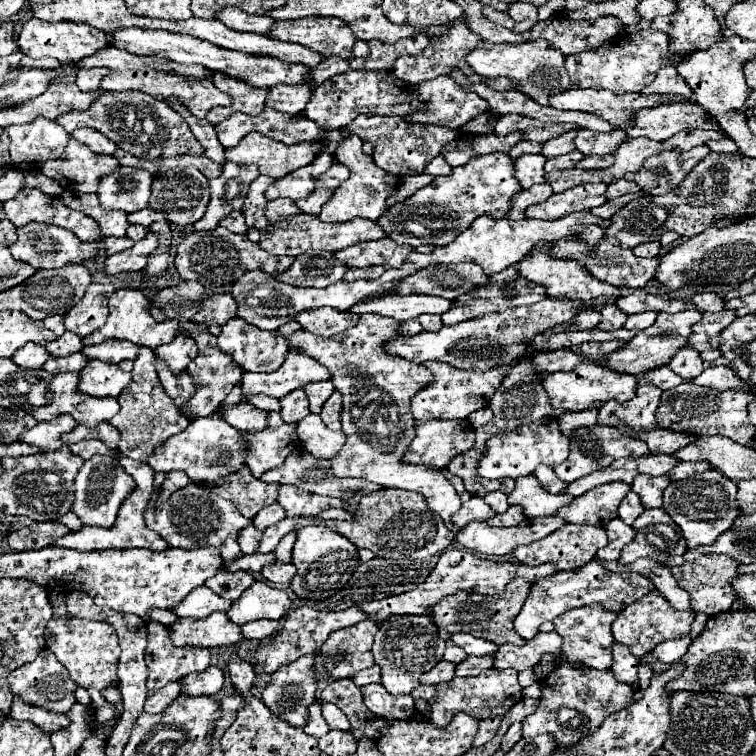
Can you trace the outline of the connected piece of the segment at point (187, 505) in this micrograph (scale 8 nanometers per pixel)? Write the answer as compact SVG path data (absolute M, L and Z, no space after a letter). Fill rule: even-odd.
M189 483L187 487L175 491L159 513L151 505L147 505L145 523L151 531L159 533L169 543L169 547L199 549L199 547L211 545L221 553L223 561L229 563L239 557L241 549L237 543L237 537L241 529L245 529L245 525L249 525L251 521L245 519L231 501L219 497L209 487L199 483Z

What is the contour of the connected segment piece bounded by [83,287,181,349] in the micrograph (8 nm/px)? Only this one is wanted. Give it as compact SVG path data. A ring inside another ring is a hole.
M119 287L109 297L107 323L101 329L97 329L97 333L91 333L89 337L85 337L83 343L85 345L95 345L95 343L103 343L107 339L127 339L135 345L145 345L145 347L155 349L159 345L165 345L165 343L173 341L179 333L181 333L181 323L177 319L155 323L151 313L147 313L147 297L143 295L143 291L139 291L135 287Z

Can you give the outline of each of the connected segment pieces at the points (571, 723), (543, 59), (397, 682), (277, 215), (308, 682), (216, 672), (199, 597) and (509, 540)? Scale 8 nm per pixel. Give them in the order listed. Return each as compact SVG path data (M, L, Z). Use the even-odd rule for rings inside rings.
M557 667L547 677L543 677L543 697L539 697L537 711L525 717L523 737L529 739L541 733L553 733L559 745L573 745L581 741L583 737L587 737L589 733L593 733L607 715L619 709L625 709L631 703L633 703L633 687L619 683L611 671L591 669L587 673L579 673L577 669L571 669L571 667ZM561 707L573 709L575 711L573 719L561 723L557 719L557 711Z
M481 41L467 57L467 65L487 79L509 77L521 85L521 93L531 97L541 105L549 105L549 93L559 93L561 89L569 89L569 77L565 73L565 55L557 53L547 45L547 41L525 41L519 45L495 45Z
M405 615L405 617L389 617L379 625L373 643L373 659L381 667L383 679L381 685L393 693L411 693L419 685L419 675L429 671L443 659L445 639L441 639L437 625L427 615Z
M275 199L275 201L269 201L265 215L273 223L273 221L281 221L283 217L295 217L295 215L299 215L299 209L289 199Z
M309 653L283 665L277 673L271 673L269 683L261 689L261 701L269 709L281 709L279 717L299 728L307 723L307 705L315 701L313 659L315 653Z
M211 665L209 669L201 673L191 673L189 677L183 677L183 689L185 695L215 695L223 689L225 673L223 669Z
M197 587L193 589L193 593L189 593L189 597L185 597L185 601L181 601L181 605L177 605L173 609L175 615L179 617L191 617L191 619L205 619L215 611L223 611L227 613L231 609L233 601L225 601L223 597L217 597L209 587Z
M545 517L545 519L525 519L515 527L489 527L483 521L473 521L457 531L455 543L467 551L479 555L509 555L517 545L527 545L537 539L547 537L555 529L563 527L565 521L561 517Z

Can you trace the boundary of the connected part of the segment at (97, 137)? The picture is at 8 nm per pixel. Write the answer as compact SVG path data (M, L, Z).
M89 127L73 131L73 133L71 133L71 137L73 137L73 139L77 139L77 141L81 141L81 143L85 143L93 153L113 155L113 151L117 149L117 145L115 145L113 141L109 141L103 133L95 131L95 129L89 129Z

